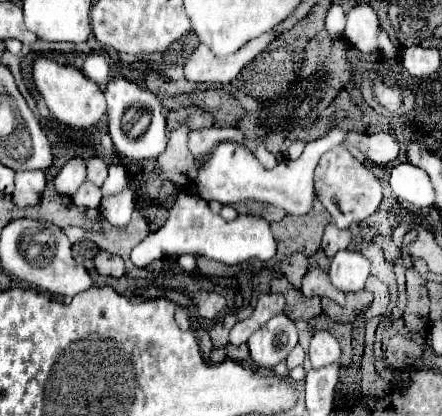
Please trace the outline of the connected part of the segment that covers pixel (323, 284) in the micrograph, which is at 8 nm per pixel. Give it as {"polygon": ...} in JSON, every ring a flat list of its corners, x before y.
{"polygon":[[310,268,306,272,306,276,302,278,302,288,300,290,302,290,304,296,328,296,334,302,344,304,344,292,332,286,332,282,328,278,328,272,322,270,322,268]]}

